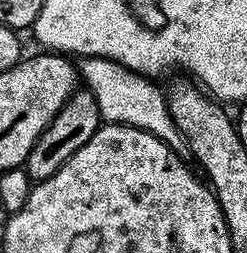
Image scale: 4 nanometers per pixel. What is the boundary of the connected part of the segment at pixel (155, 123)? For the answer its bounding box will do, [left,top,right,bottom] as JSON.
[76,55,165,138]

